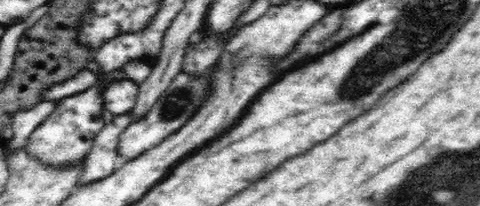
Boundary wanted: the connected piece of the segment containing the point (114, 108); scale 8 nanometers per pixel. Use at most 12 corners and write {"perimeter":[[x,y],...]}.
{"perimeter":[[115,80],[104,92],[105,109],[114,116],[131,112],[139,84]]}

